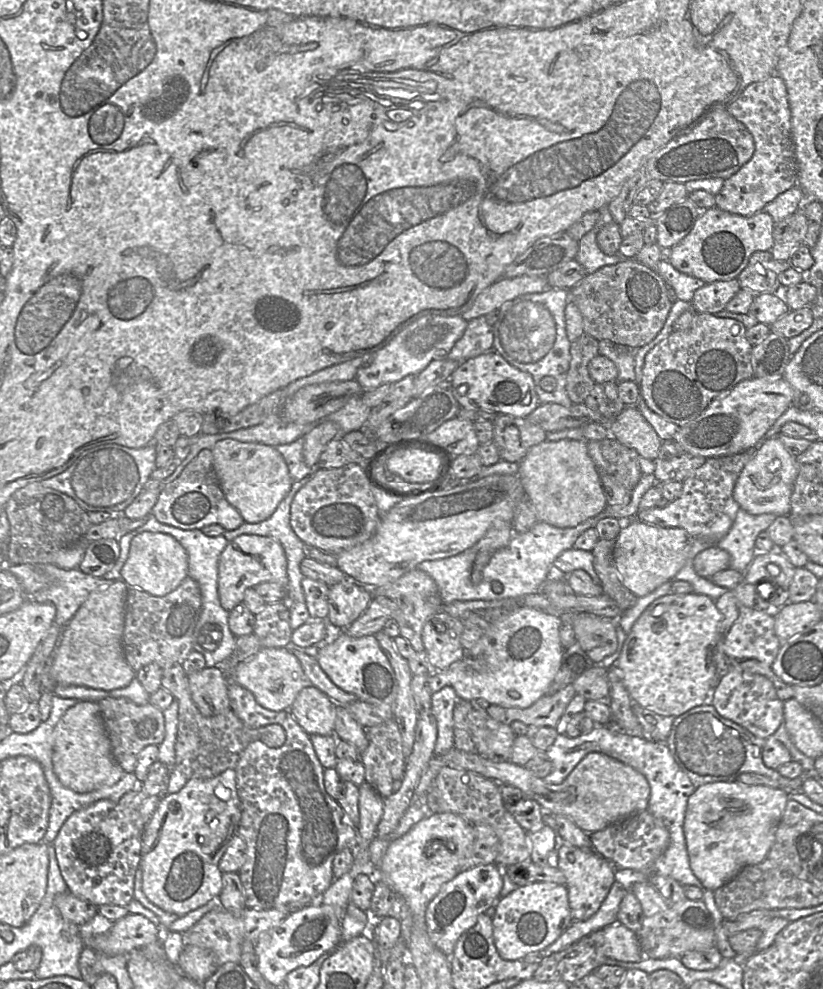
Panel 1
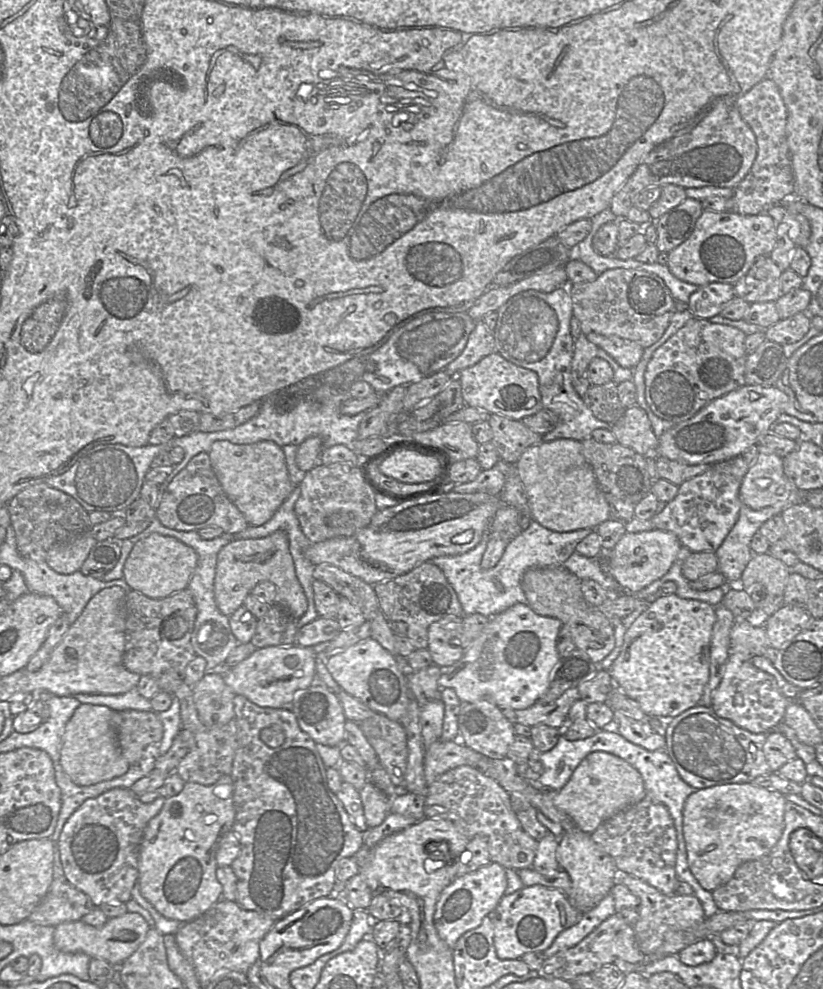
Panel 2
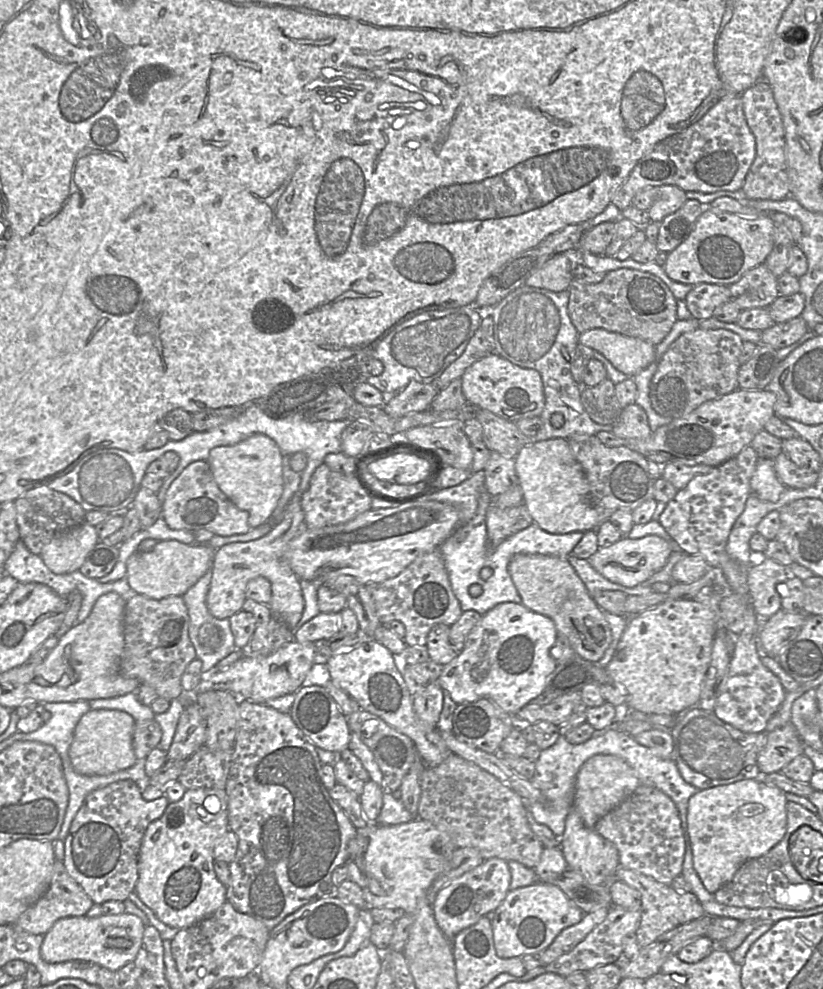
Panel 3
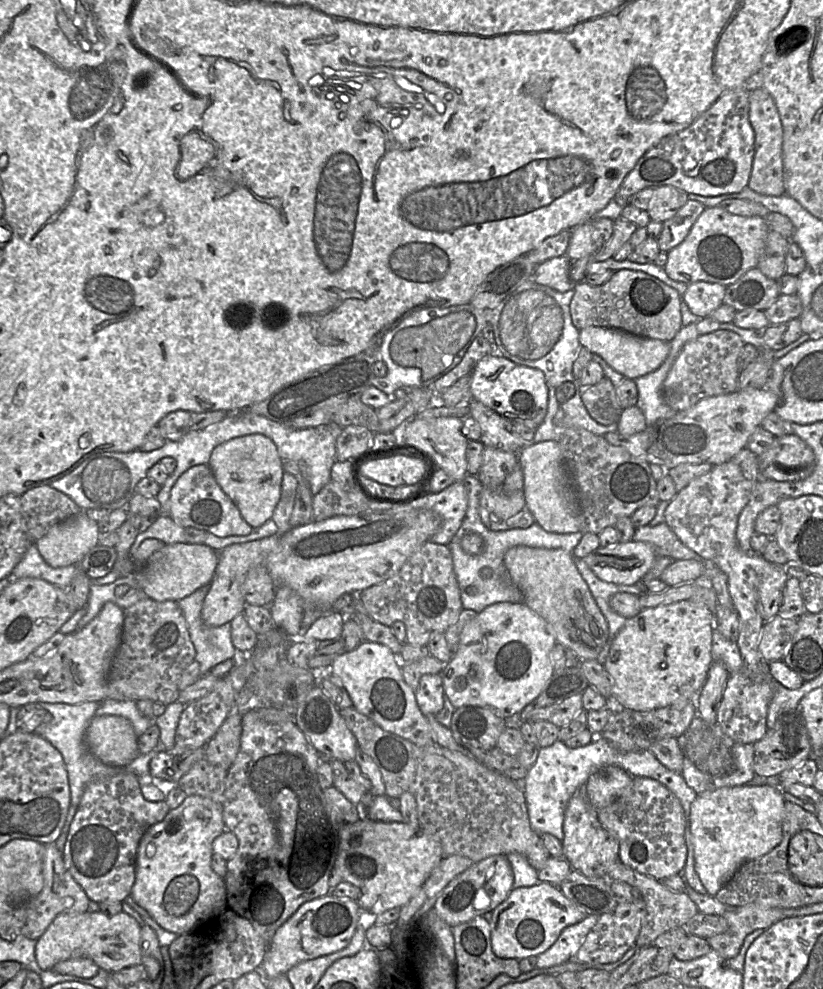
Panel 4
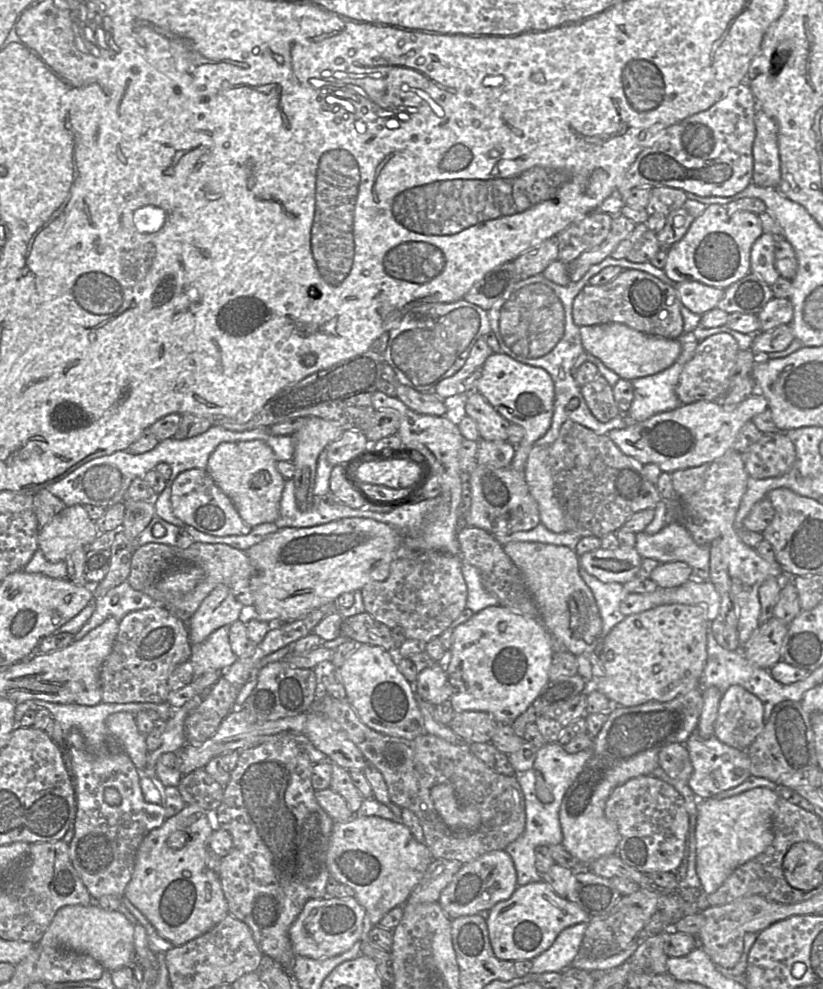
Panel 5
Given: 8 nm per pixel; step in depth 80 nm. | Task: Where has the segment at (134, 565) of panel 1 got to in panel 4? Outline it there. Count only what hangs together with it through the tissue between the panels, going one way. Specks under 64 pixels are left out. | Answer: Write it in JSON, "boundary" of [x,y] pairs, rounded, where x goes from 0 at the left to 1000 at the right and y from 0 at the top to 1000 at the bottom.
{"boundary":[[[200,550],[187,558],[175,573],[164,577],[169,594],[191,609],[217,608],[247,593],[254,593],[265,568],[265,558],[249,550]]]}

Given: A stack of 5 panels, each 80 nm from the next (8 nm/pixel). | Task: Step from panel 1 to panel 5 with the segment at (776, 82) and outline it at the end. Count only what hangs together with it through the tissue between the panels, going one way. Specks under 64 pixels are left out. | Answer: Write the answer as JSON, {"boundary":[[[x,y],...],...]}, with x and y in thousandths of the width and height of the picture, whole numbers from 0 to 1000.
{"boundary":[[[925,110],[917,114],[916,124],[914,185],[928,190],[943,190],[948,184],[945,125]]]}

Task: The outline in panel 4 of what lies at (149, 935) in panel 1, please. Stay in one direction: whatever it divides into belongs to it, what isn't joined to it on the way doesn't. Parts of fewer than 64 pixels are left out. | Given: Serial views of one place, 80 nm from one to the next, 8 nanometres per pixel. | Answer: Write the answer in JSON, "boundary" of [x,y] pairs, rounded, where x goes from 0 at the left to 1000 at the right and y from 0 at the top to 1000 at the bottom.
{"boundary":[[[123,921],[75,923],[68,926],[44,951],[43,969],[50,980],[61,981],[70,973],[90,968],[104,968],[120,980],[137,984],[171,974],[170,941],[168,932],[149,921],[139,925],[129,925]]]}

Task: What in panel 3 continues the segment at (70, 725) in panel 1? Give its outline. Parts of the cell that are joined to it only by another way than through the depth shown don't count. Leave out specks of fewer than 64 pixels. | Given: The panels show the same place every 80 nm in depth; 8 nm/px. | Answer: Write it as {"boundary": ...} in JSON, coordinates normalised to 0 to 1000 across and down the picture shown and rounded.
{"boundary":[[[109,717],[95,729],[84,765],[91,781],[98,784],[132,784],[162,775],[166,768],[162,758],[164,729],[159,723],[143,718]]]}

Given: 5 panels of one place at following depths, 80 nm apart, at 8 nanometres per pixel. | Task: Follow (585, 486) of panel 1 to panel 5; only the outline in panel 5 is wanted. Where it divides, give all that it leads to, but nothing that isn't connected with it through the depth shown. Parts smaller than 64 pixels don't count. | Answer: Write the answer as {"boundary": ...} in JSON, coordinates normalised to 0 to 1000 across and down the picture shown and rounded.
{"boundary":[[[649,450],[637,480],[643,497],[652,508],[656,529],[673,539],[690,537],[668,474],[667,451]]]}

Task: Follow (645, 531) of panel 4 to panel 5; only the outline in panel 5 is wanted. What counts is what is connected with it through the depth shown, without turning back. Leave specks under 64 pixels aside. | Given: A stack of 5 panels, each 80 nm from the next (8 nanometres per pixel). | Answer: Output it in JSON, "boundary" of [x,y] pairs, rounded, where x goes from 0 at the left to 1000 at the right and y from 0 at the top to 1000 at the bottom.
{"boundary":[[[827,528],[810,529],[800,539],[772,539],[772,554],[780,564],[796,565],[803,570],[832,568],[842,575],[842,584],[863,584],[863,550],[847,550]]]}

